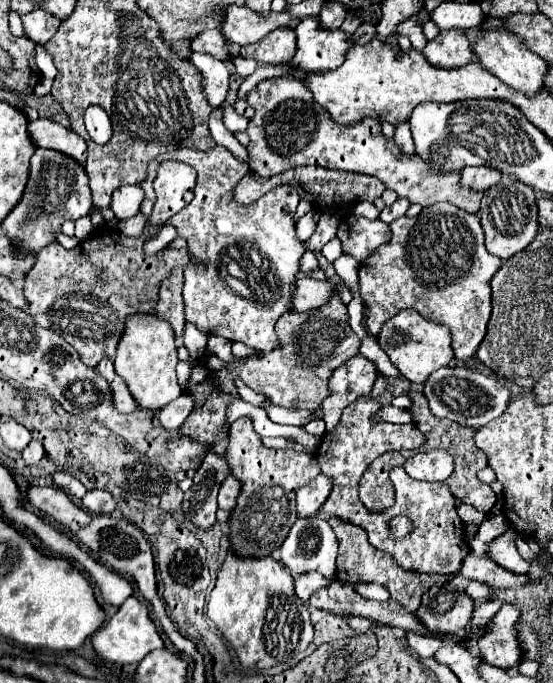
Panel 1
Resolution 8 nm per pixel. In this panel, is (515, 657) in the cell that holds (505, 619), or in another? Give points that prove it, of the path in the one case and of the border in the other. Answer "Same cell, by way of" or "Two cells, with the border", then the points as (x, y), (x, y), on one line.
Same cell, by way of (509, 646)

